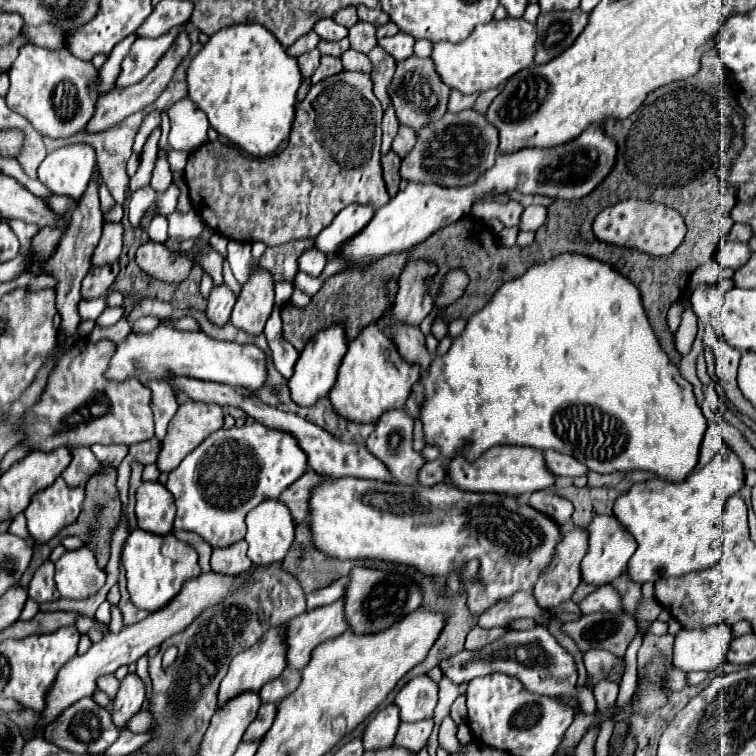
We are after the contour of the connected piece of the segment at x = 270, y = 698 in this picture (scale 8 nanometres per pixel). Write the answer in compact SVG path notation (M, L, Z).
M283 670L281 676L277 676L275 680L267 682L261 690L259 690L259 698L263 704L267 702L279 702L281 698L285 698L287 694L291 694L301 682L301 674L299 672L293 672L293 670Z

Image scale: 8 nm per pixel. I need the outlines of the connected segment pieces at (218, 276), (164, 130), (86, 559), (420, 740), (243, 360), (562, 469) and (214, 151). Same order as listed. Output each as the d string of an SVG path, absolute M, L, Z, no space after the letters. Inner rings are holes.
M207 244L204 249L200 249L197 245L194 245L194 249L200 256L200 263L204 271L213 278L214 286L223 284L222 270L224 259L222 256L210 244Z
M168 109L163 110L161 112L161 140L159 140L159 144L161 144L161 146L165 146L165 150L171 150L168 144L168 134L170 131L170 122L169 122L169 118L167 115L167 111Z
M85 546L65 552L55 562L55 582L63 598L83 600L93 596L105 584L105 572Z
M433 718L421 720L421 722L413 722L413 724L403 722L403 724L399 726L399 732L397 732L397 738L395 738L393 744L395 744L395 746L405 746L405 748L409 748L409 750L419 752L419 750L425 746L425 742L427 742L429 734L433 732L433 728L435 728Z
M157 326L149 334L131 332L123 344L117 344L117 352L111 358L107 378L117 382L123 378L139 378L141 382L149 378L167 380L171 372L177 376L211 380L255 392L263 388L267 380L267 358L265 352L255 344L225 342L215 340L203 332L179 332L167 326Z
M545 450L543 452L545 456L545 464L547 468L557 474L557 476L569 476L569 478L575 478L575 476L581 476L581 474L587 474L587 466L583 466L577 458L573 456L565 456L557 450Z
M345 70L331 78L325 78L323 82L311 86L309 94L303 102L299 102L297 108L299 112L297 120L293 122L287 148L273 158L251 158L247 154L241 154L237 148L221 142L207 142L189 156L183 178L189 188L193 208L215 232L221 232L231 240L261 240L267 246L277 246L279 242L289 242L291 238L315 238L325 226L331 224L339 210L353 202L371 204L375 208L389 202L381 170L383 108L373 94L371 76L365 72Z

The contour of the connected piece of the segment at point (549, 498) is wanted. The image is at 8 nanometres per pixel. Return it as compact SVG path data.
M549 488L533 492L533 494L531 494L531 498L529 498L529 502L531 502L531 506L535 506L535 508L543 510L545 514L555 516L555 522L559 522L561 526L563 526L563 524L567 524L567 522L571 520L573 504L571 504L567 498L563 498L563 496L555 494L555 492L553 492L553 490L549 490Z

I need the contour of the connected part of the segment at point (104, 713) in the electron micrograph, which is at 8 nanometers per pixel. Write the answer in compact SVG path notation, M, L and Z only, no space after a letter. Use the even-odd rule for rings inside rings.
M81 698L73 702L69 708L65 708L55 722L51 722L43 734L47 742L53 742L55 746L75 752L75 754L103 754L107 746L111 746L119 736L119 728L111 720L111 712L99 704L95 704L93 698Z

